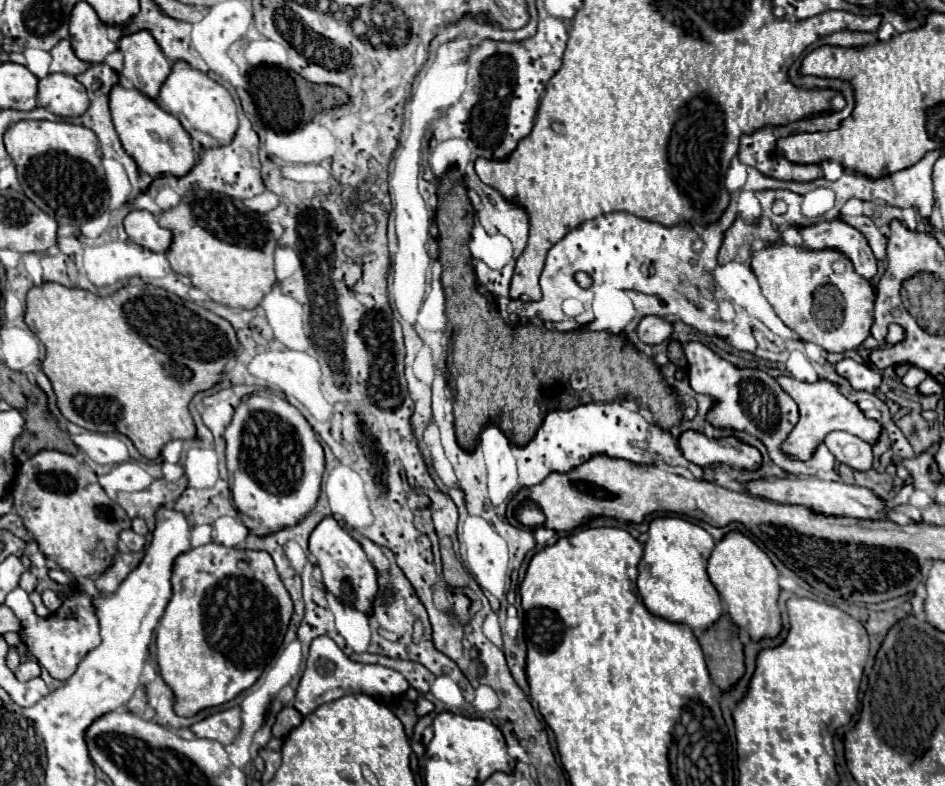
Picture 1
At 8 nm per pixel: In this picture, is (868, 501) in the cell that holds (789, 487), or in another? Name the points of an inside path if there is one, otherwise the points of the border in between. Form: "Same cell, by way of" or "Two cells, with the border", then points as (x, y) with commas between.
Same cell, by way of (861, 496)

